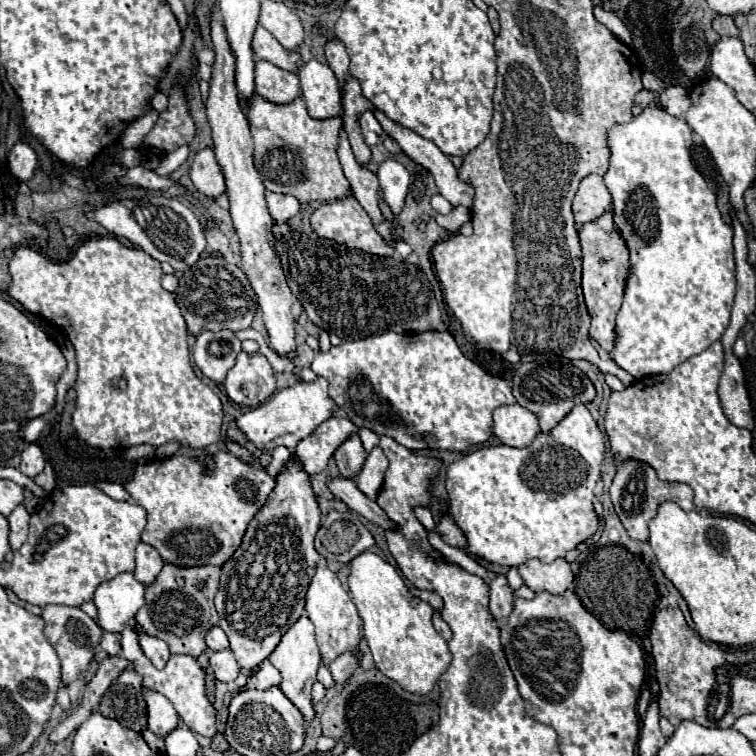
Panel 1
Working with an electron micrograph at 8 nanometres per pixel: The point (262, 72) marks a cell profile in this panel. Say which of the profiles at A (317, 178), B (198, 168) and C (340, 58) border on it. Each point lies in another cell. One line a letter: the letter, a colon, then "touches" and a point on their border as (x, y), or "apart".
A: touches (277, 103)
B: apart
C: apart

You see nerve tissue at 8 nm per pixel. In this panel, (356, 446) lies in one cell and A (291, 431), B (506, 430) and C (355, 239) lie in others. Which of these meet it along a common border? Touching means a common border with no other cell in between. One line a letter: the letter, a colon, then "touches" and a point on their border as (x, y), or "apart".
A: apart
B: apart
C: apart

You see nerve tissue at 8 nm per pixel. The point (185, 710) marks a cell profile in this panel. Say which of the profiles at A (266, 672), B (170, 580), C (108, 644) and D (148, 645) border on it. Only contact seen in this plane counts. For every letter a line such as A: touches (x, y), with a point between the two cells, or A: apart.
A: apart
B: touches (184, 653)
C: touches (120, 644)
D: touches (144, 653)

